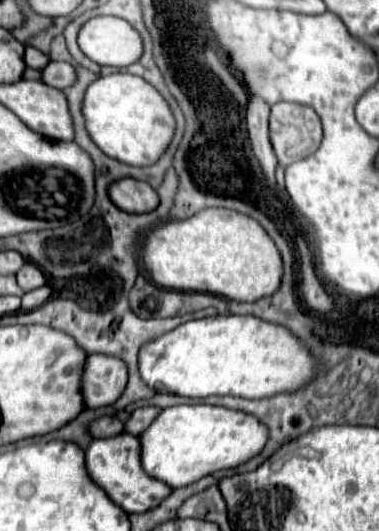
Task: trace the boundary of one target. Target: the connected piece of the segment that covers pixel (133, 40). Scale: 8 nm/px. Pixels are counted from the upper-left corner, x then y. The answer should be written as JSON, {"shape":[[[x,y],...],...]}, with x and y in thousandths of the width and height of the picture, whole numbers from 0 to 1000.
{"shape":[[[256,30],[214,49],[208,90],[266,124],[330,128],[372,109],[377,75],[335,38]]]}

